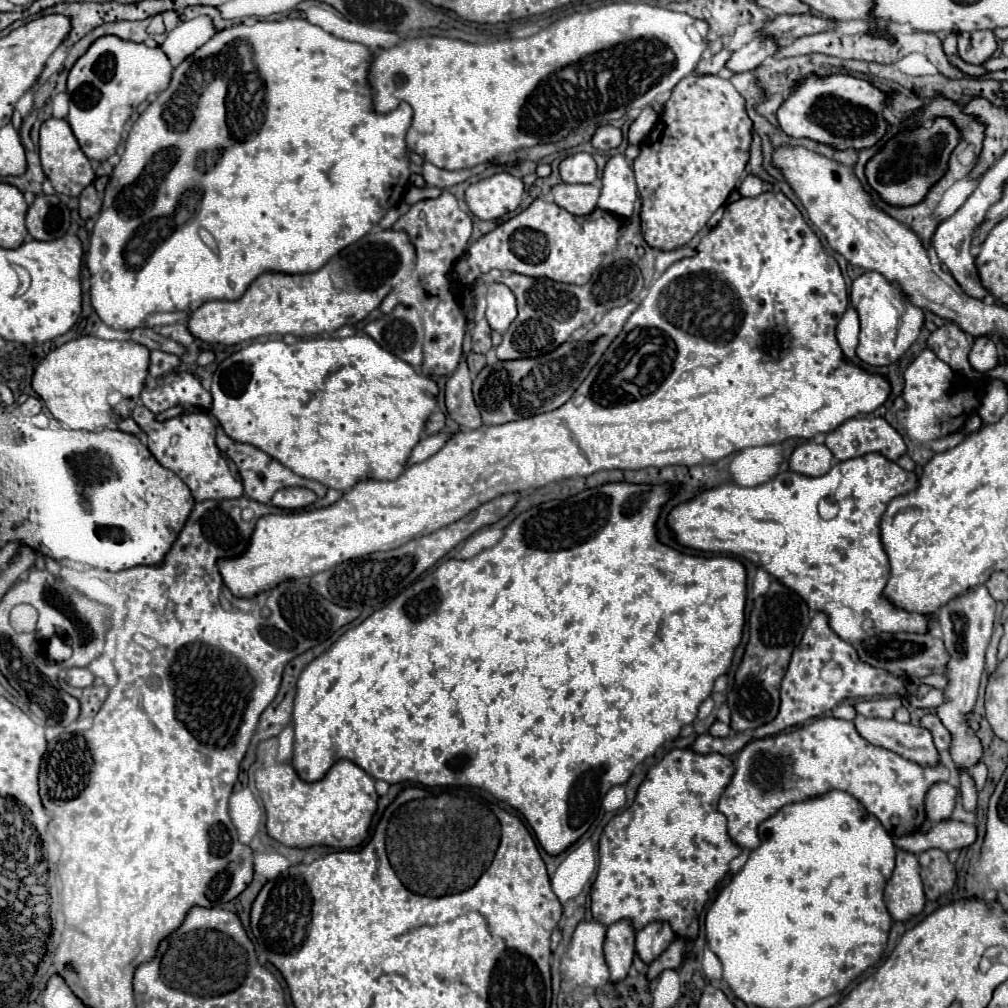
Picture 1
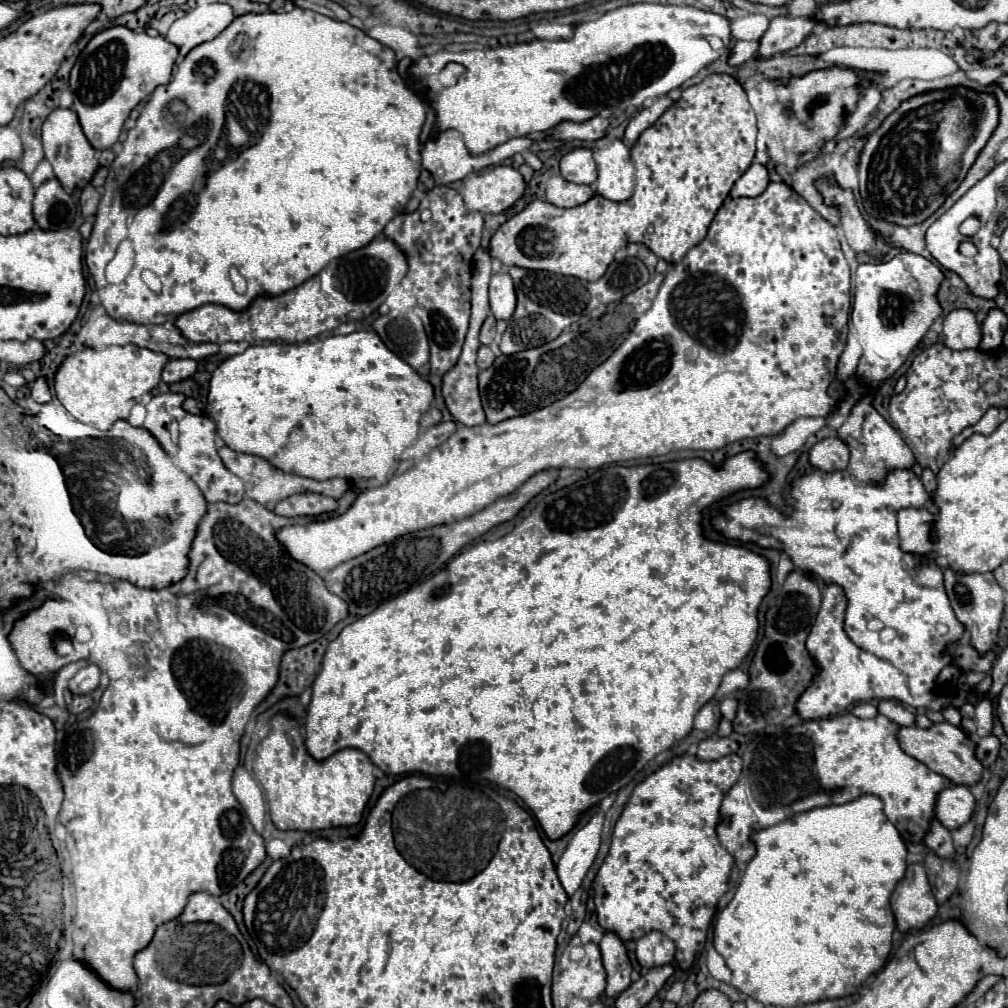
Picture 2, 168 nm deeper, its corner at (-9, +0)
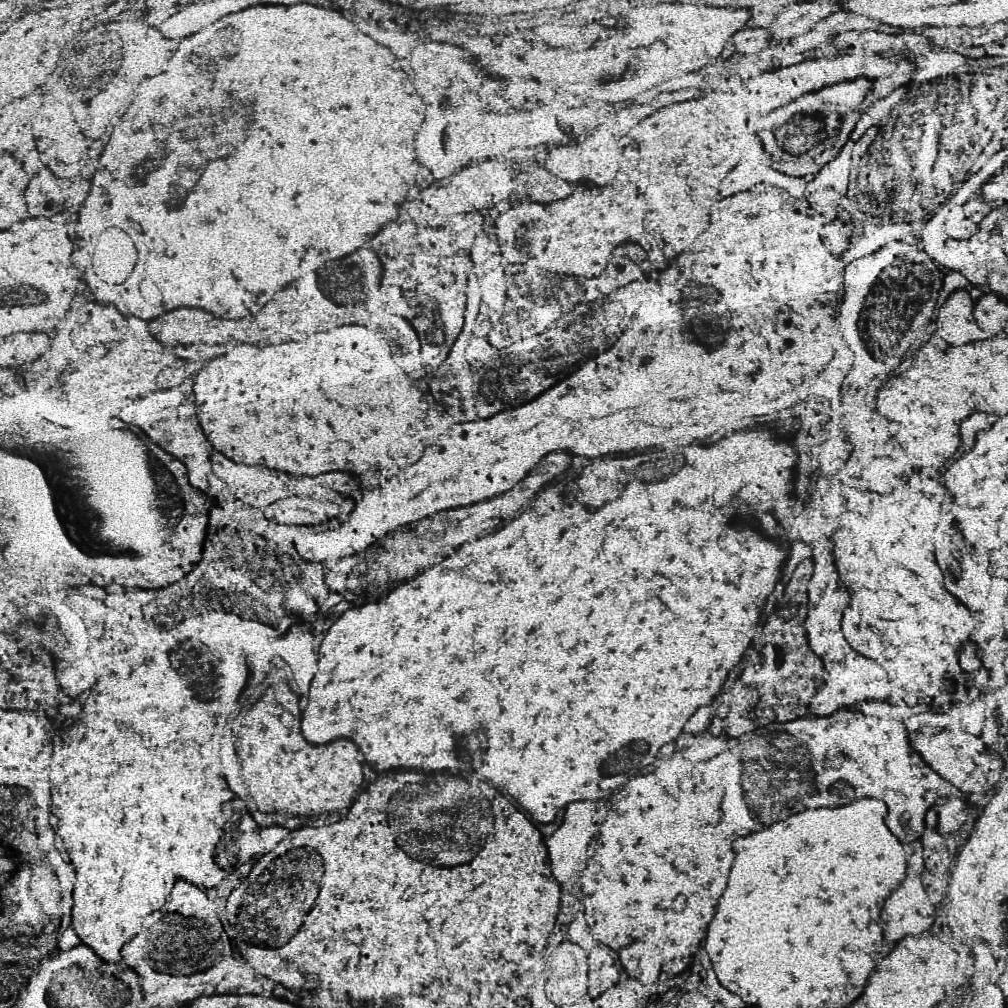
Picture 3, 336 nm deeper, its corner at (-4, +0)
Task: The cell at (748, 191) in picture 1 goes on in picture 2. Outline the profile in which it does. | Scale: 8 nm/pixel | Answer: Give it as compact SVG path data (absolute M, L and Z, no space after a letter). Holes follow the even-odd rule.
M752 163L748 171L734 183L730 197L758 197L766 191L770 183L768 169L760 163Z

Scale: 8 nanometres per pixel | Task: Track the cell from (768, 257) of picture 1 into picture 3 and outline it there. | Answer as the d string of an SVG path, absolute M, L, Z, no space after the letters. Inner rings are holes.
M757 185L747 193L735 195L731 199L715 201L711 207L711 227L689 247L687 253L679 255L671 263L671 267L659 277L657 285L651 285L641 293L639 309L635 311L631 325L625 329L625 337L621 337L621 341L617 341L617 345L611 345L609 349L605 349L597 359L593 359L593 361L585 363L583 367L579 367L577 371L573 371L571 379L567 377L565 381L559 381L557 385L547 389L543 395L539 395L529 405L521 405L513 411L497 413L485 421L477 419L477 421L471 421L465 425L453 425L449 429L449 433L445 437L441 437L441 441L437 441L435 445L425 449L423 457L413 467L401 471L395 477L389 477L385 485L365 493L353 505L353 509L347 513L347 517L339 523L337 529L299 537L297 551L301 553L301 557L305 557L307 561L339 559L339 557L359 551L361 547L365 547L367 543L385 535L393 527L419 521L421 517L427 517L429 513L437 513L443 509L455 509L461 505L473 505L477 501L485 501L489 497L505 493L513 485L517 485L541 457L545 457L547 453L553 453L553 451L563 451L569 455L575 453L583 459L601 459L601 457L605 459L605 457L613 457L615 453L637 455L637 453L652 447L654 449L663 447L668 442L678 441L678 445L690 445L719 432L727 419L741 419L741 417L751 417L751 415L752 417L766 417L773 412L783 411L787 407L807 399L807 387L811 383L809 379L817 377L835 355L835 347L839 343L835 309L839 307L839 297L843 293L843 265L837 257L833 257L825 249L825 245L821 241L821 229L809 219L807 211L809 211L807 201L797 201L787 191L769 187L769 185Z

